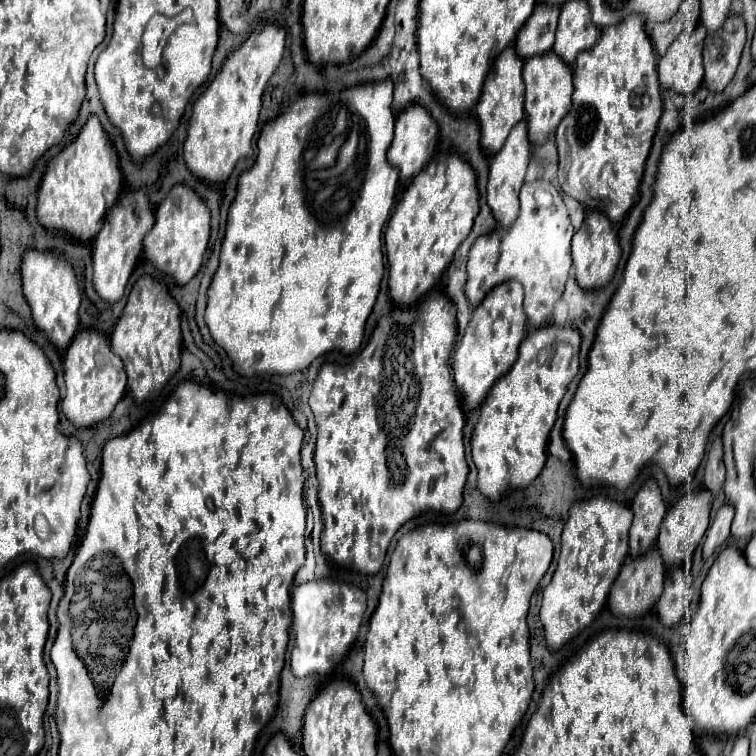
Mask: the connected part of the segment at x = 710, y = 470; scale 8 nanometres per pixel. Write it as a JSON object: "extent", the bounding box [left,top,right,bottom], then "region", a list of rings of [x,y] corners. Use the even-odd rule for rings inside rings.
{"extent":[705,439,725,495],"region":[[[715,439],[707,451],[707,465],[705,465],[705,489],[713,495],[723,489],[725,483],[725,463],[723,463],[723,445]]]}

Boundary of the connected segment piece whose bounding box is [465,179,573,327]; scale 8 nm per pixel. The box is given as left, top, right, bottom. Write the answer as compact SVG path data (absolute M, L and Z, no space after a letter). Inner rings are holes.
M545 179L525 183L521 187L521 211L509 229L499 229L493 235L481 235L467 261L467 285L465 295L473 307L497 285L515 279L525 289L523 309L531 327L545 327L551 323L553 307L565 291L571 269L571 237L573 225L569 221L567 207L557 187Z

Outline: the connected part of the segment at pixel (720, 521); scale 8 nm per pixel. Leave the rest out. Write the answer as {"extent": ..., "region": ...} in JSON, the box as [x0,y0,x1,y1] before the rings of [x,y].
{"extent":[703,505,735,559],"region":[[[723,505],[717,511],[717,517],[703,539],[703,559],[709,559],[727,541],[727,537],[731,535],[733,515],[735,515],[735,509],[731,505]]]}

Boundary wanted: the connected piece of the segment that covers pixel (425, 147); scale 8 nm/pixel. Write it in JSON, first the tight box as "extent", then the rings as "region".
{"extent":[387,107,437,181],"region":[[[409,107],[407,111],[403,111],[399,117],[396,118],[394,127],[394,137],[387,153],[387,159],[393,167],[399,169],[399,181],[411,181],[431,159],[435,145],[437,145],[437,123],[435,119],[429,115],[429,111],[425,111],[423,107]]]}

